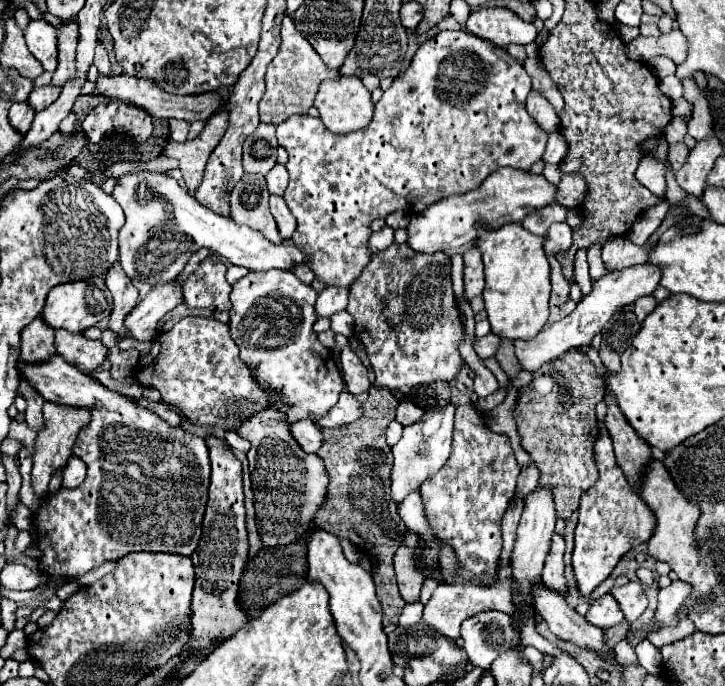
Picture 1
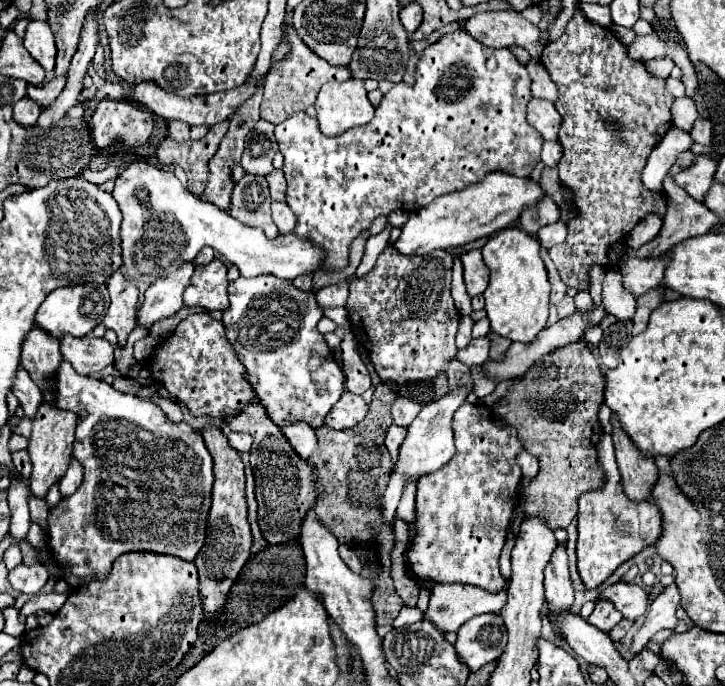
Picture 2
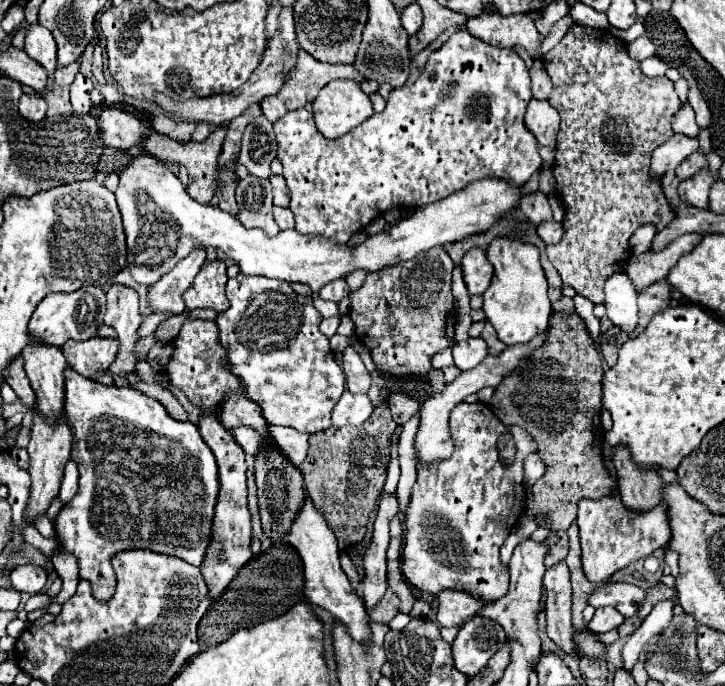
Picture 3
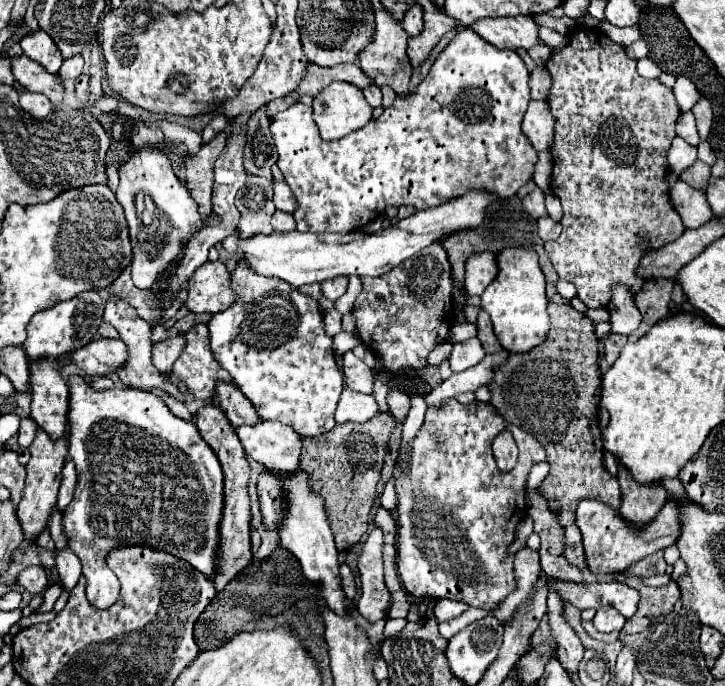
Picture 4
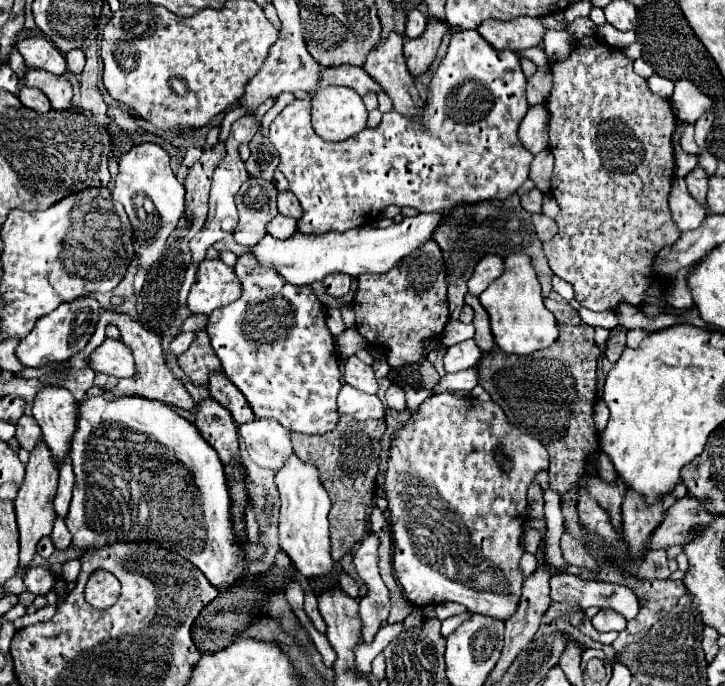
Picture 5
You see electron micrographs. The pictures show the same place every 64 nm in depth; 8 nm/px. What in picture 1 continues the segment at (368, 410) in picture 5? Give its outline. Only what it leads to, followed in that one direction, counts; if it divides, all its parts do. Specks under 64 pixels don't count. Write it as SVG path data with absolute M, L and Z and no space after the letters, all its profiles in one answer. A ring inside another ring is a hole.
M342 392L338 404L324 418L320 418L318 424L324 428L342 428L352 424L360 416L362 416L362 404L350 392Z

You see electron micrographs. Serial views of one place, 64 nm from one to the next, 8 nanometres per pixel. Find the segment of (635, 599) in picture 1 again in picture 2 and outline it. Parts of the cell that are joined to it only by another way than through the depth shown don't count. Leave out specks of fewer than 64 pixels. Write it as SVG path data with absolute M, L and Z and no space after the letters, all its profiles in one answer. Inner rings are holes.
M618 582L606 586L598 598L612 602L628 620L636 620L648 610L648 594L644 592L644 588L632 582Z

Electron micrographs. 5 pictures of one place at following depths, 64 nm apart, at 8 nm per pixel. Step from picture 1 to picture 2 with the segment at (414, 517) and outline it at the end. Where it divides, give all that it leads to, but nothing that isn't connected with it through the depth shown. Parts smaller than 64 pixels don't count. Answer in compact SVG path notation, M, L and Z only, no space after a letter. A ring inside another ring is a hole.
M406 484L404 486L404 492L402 492L402 500L400 500L400 506L398 506L398 512L396 516L402 518L406 524L414 524L414 496L416 496L416 484Z

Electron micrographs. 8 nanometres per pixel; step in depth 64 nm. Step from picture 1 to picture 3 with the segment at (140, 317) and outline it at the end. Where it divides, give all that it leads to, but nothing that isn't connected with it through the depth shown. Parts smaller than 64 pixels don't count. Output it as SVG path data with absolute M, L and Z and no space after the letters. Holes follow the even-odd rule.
M200 246L192 250L184 260L180 260L168 274L164 274L154 286L150 286L148 300L154 312L174 312L182 314L186 310L182 294L192 284L200 266L206 262L206 248Z

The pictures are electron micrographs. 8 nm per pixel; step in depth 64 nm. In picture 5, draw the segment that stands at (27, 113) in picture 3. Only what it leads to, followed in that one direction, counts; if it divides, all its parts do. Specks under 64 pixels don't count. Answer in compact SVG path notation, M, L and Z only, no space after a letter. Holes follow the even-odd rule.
M22 86L22 88L20 88L18 98L20 98L20 102L22 102L26 108L30 108L30 110L34 110L34 112L44 114L44 112L48 112L48 110L50 110L48 98L44 96L44 92L40 92L40 90L36 90L36 88Z

